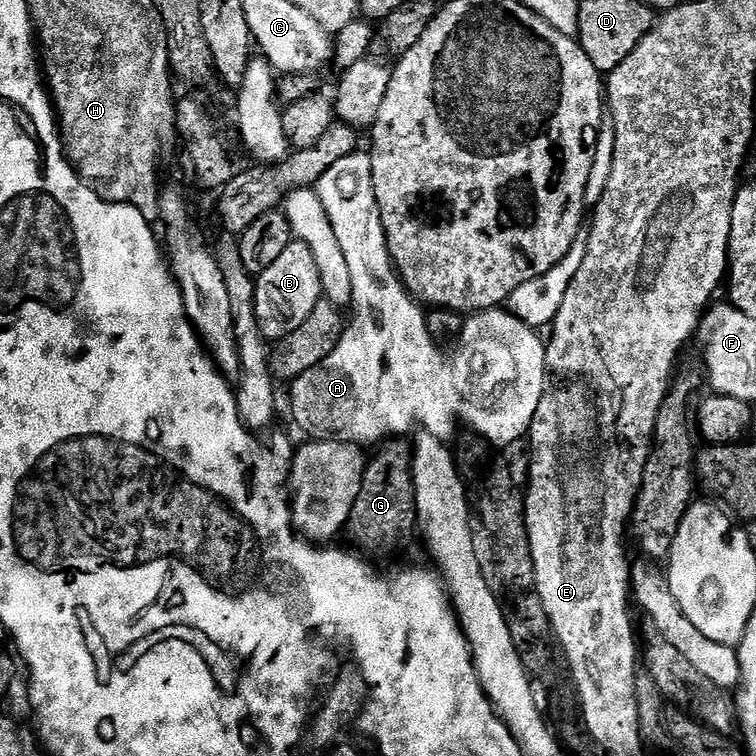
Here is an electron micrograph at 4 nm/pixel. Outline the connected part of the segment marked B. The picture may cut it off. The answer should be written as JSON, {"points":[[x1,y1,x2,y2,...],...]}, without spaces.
{"points":[[293,239,284,248,283,253,268,266,262,275,255,277,256,285,256,318,259,321,260,333,268,342,279,342,289,332,298,330,310,314,314,314,314,306,322,303,321,278,317,263,310,254,309,247,301,240]]}

